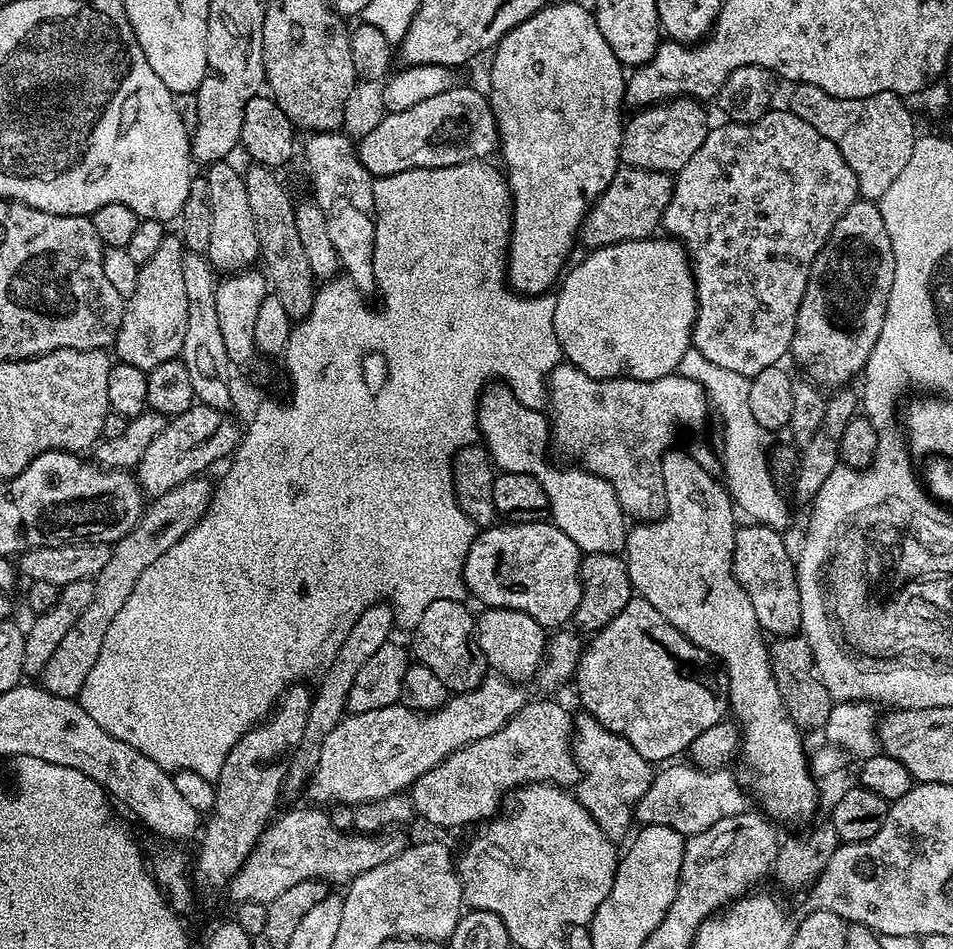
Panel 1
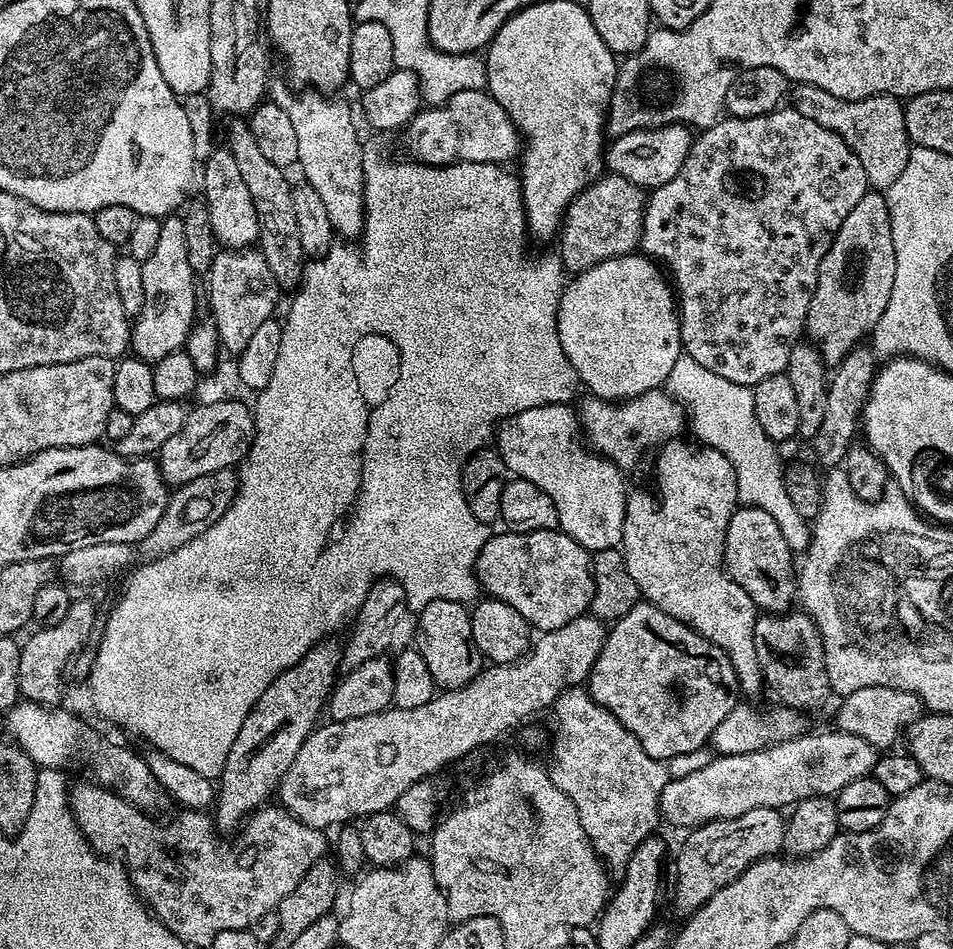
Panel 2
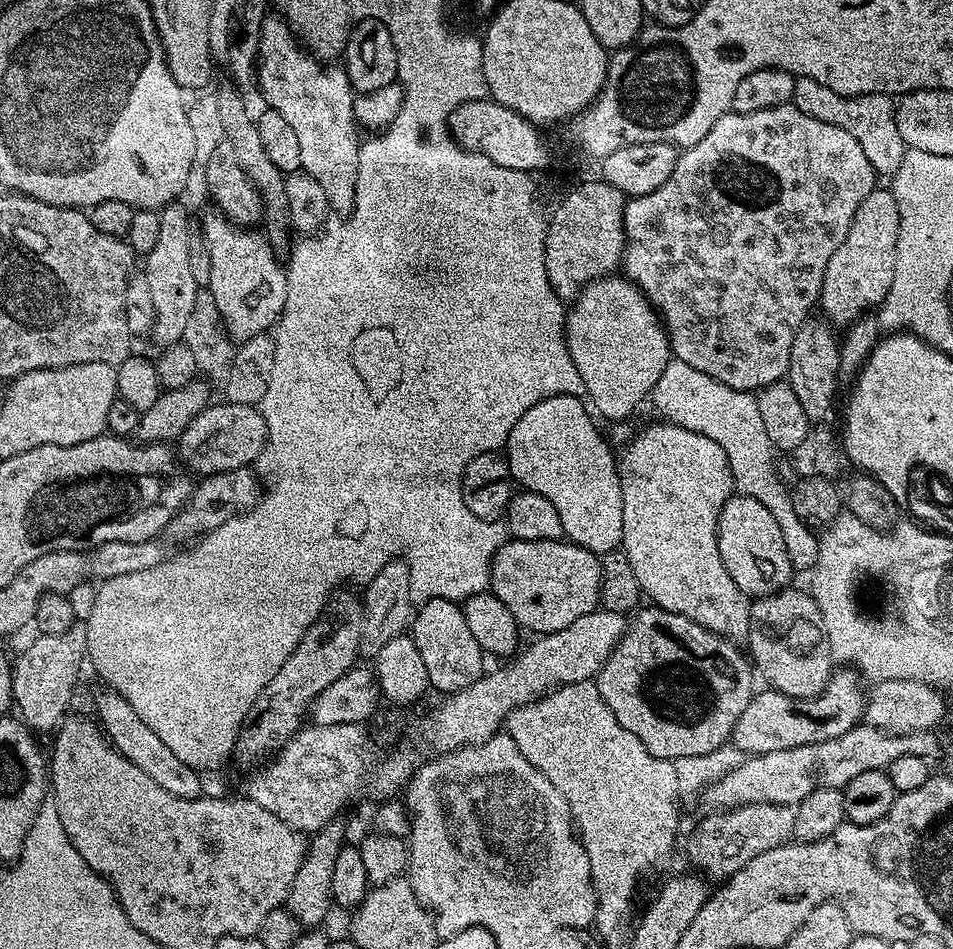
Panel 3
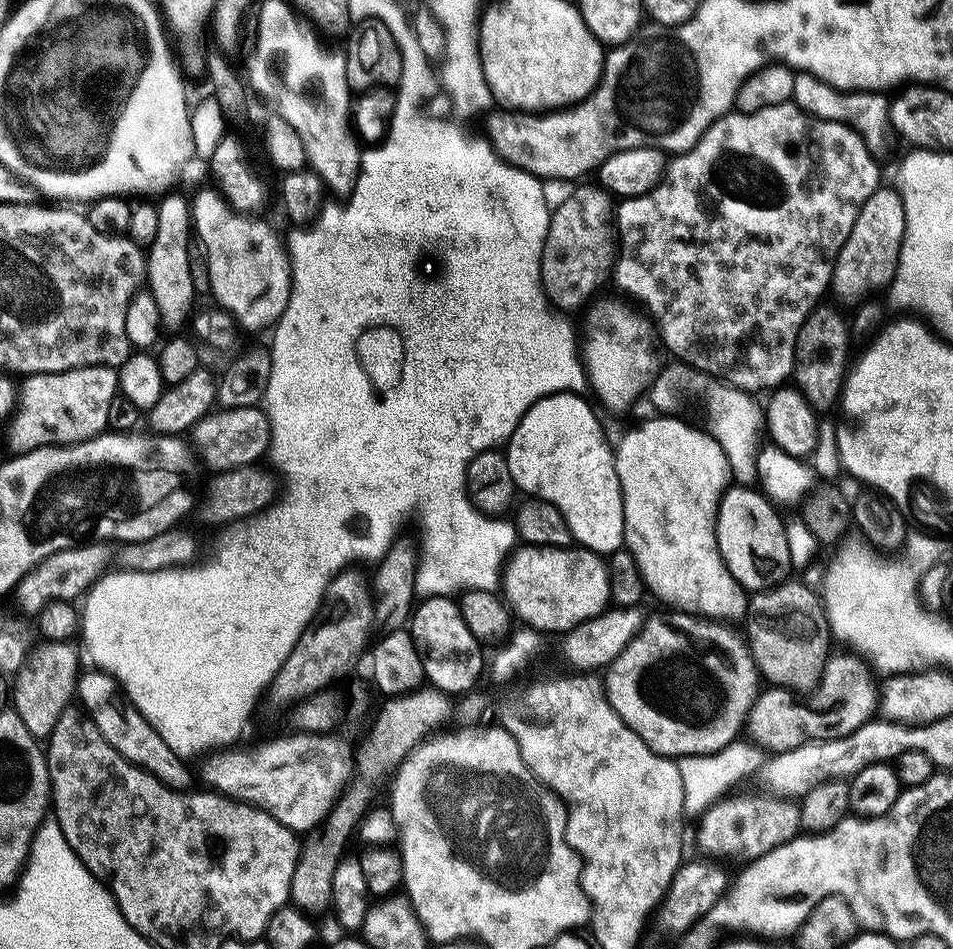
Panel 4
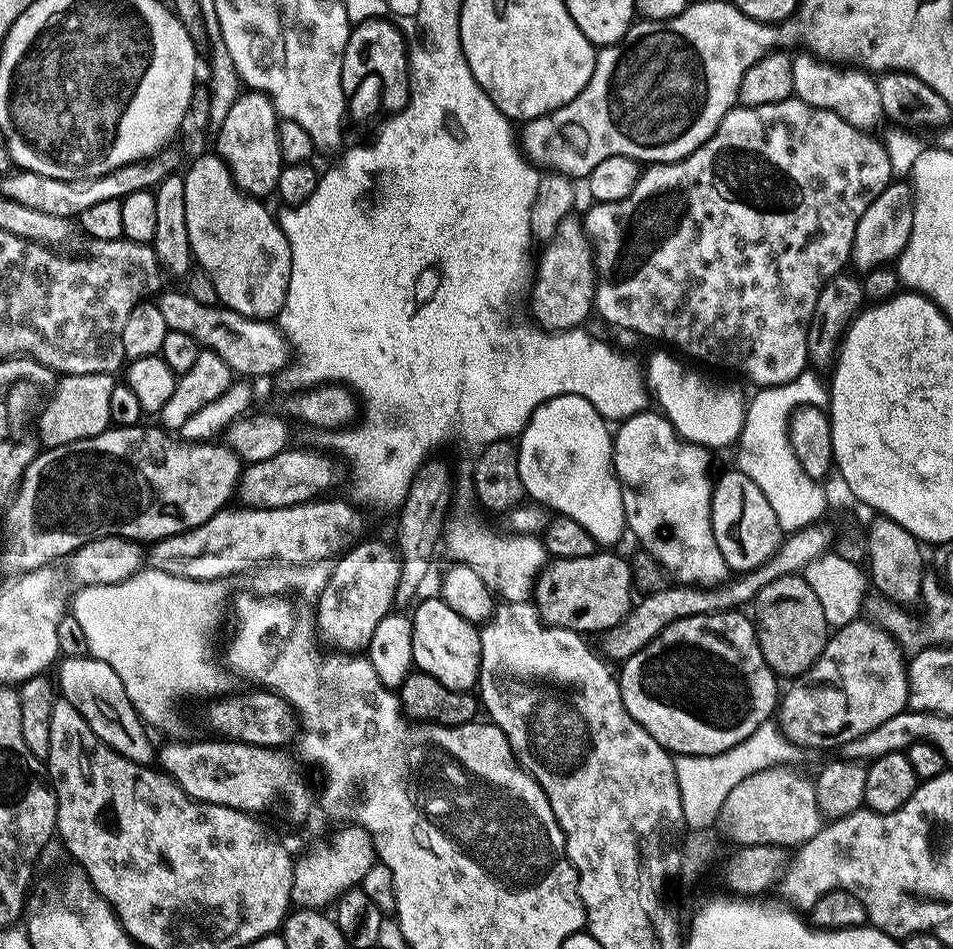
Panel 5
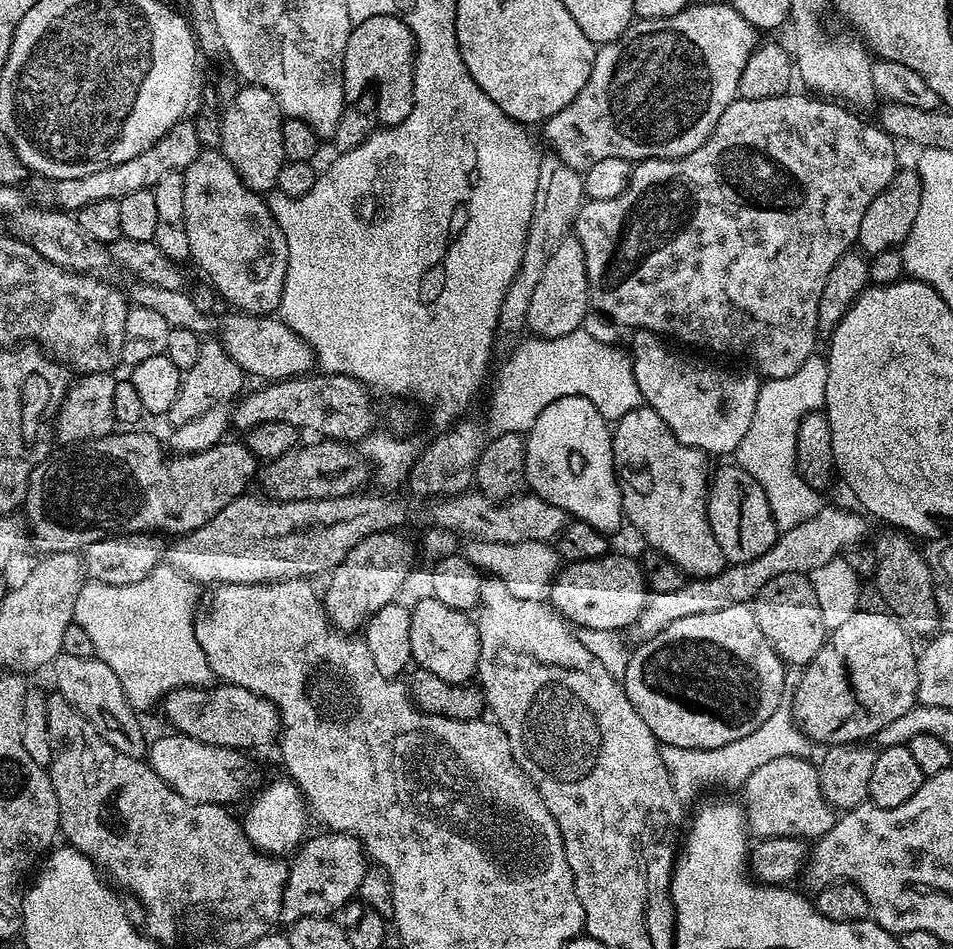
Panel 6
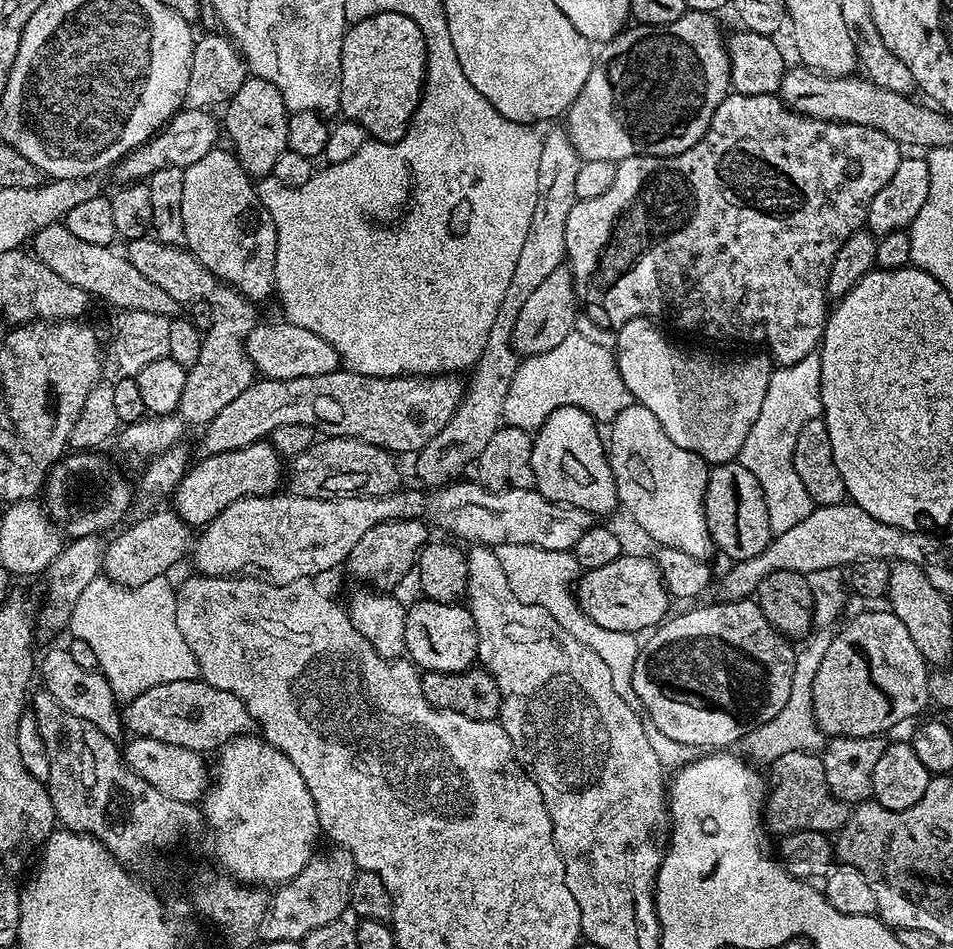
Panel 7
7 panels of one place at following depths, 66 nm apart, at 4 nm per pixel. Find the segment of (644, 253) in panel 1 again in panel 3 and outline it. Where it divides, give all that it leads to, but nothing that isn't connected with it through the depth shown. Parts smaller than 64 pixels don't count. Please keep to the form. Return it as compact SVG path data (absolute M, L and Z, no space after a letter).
M620 274L603 276L581 290L567 309L564 338L568 341L568 353L582 378L590 404L592 399L591 407L596 407L608 420L624 420L643 400L645 403L670 359L668 334L664 331L661 317L639 287Z

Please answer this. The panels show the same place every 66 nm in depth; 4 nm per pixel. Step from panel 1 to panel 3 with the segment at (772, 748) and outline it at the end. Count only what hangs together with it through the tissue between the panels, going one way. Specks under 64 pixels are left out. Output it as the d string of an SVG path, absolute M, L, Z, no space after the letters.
M659 423L650 425L645 432L638 433L629 442L628 449L622 454L619 453L618 456L618 475L620 477L620 489L622 490L622 534L624 535L622 551L626 554L630 566L634 570L634 578L638 578L641 593L647 599L649 596L652 599L649 601L655 607L664 608L668 612L690 618L706 630L717 632L720 636L729 638L747 637L748 627L750 626L750 597L742 590L738 590L738 586L734 586L734 578L730 578L730 574L726 574L726 566L722 562L722 554L718 550L718 542L716 541L716 525L720 519L720 507L734 495L732 471L728 465L726 450L722 450L722 446L718 446L718 442L714 442L714 438L706 438L694 430L686 430L677 424Z

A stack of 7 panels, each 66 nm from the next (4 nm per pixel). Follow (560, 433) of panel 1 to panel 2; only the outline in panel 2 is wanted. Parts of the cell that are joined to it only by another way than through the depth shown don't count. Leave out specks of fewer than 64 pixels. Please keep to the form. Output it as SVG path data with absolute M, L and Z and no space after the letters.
M651 388L641 396L629 396L619 402L588 398L584 409L579 409L578 419L591 451L612 461L621 470L634 467L647 448L656 450L675 441L679 437L676 435L686 428L686 413L682 405L660 388Z

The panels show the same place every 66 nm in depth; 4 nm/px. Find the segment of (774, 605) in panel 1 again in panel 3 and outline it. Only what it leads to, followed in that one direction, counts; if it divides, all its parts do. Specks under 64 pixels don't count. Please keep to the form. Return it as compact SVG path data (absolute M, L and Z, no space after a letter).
M734 494L720 507L720 519L716 525L716 541L722 554L722 562L726 566L726 574L734 578L734 586L742 590L750 598L774 595L787 589L793 582L794 569L790 562L790 554L786 554L786 541L782 539L782 530L778 530L778 522L774 522L774 514L749 496Z

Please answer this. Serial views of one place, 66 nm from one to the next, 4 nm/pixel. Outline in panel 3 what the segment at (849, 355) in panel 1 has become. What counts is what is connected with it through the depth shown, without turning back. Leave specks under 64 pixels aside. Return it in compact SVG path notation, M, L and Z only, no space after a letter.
M887 187L873 188L866 202L858 206L858 214L854 214L854 222L850 222L850 230L846 238L842 238L842 246L834 250L822 278L818 308L825 312L821 313L833 325L852 325L859 316L879 309L886 294L890 294L896 269L899 229L898 202L894 194Z

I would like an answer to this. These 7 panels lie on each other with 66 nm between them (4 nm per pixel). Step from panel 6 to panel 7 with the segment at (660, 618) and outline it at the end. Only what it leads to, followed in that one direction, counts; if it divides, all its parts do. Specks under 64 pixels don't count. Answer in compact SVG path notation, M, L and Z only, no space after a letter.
M851 502L816 506L811 514L798 522L798 526L775 533L762 554L737 560L721 576L719 573L718 579L711 585L710 596L718 604L747 600L755 593L762 580L775 571L796 571L808 577L812 571L839 569L842 564L859 565L866 560L904 561L923 565L924 548L920 545L920 540L919 535L903 532L898 526L878 522L878 518L866 514L866 510Z

